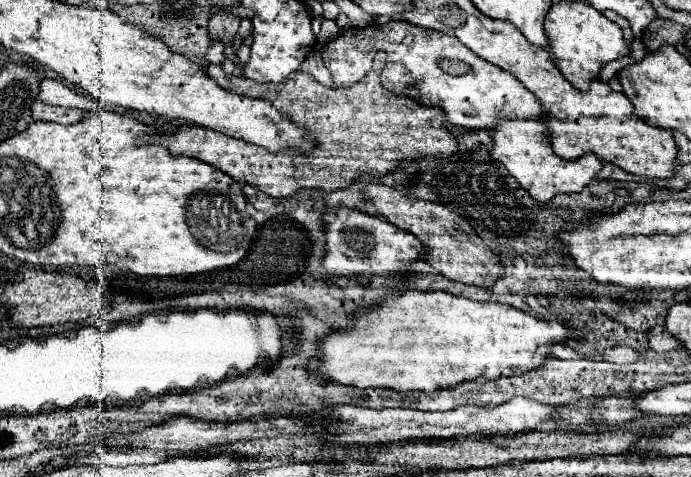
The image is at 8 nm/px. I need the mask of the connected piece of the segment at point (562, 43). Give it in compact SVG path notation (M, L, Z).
M586 1L554 3L544 19L544 31L548 37L546 51L552 55L560 73L566 75L566 79L580 91L588 91L590 81L608 61L614 61L630 53L630 49L622 39L620 27L610 19L606 19Z

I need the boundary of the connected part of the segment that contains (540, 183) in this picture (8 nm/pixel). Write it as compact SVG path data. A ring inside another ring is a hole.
M512 119L512 121L500 121L494 127L492 135L492 149L490 155L504 163L510 175L536 199L536 201L550 201L558 193L580 193L584 185L588 185L596 173L602 169L602 161L588 153L580 159L560 159L552 147L548 137L548 127L540 119Z

